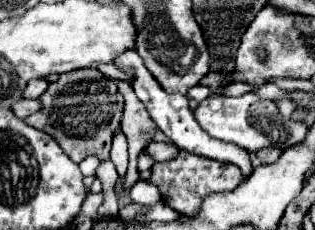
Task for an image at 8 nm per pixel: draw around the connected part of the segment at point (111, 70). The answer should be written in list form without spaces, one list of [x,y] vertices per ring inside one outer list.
[[[99,64],[97,66],[105,76],[111,76],[111,78],[115,78],[115,80],[123,80],[123,82],[127,82],[127,84],[131,84],[131,76],[127,74],[127,72],[121,72],[115,64]]]

